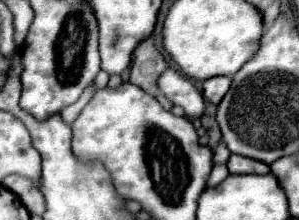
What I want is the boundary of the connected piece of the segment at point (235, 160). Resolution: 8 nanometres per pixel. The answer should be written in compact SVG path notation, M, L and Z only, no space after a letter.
M231 154L227 168L231 174L267 174L271 172L269 164L263 164L263 162L257 162L257 160L239 156L239 154Z

